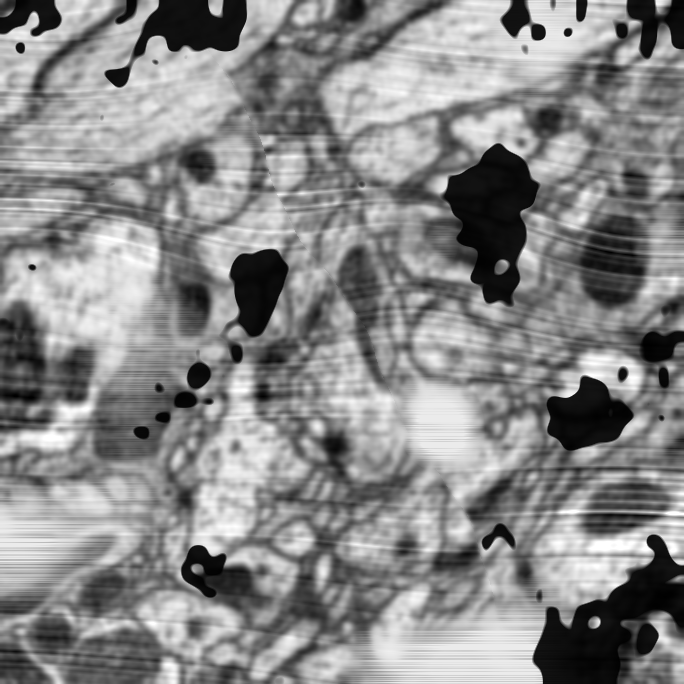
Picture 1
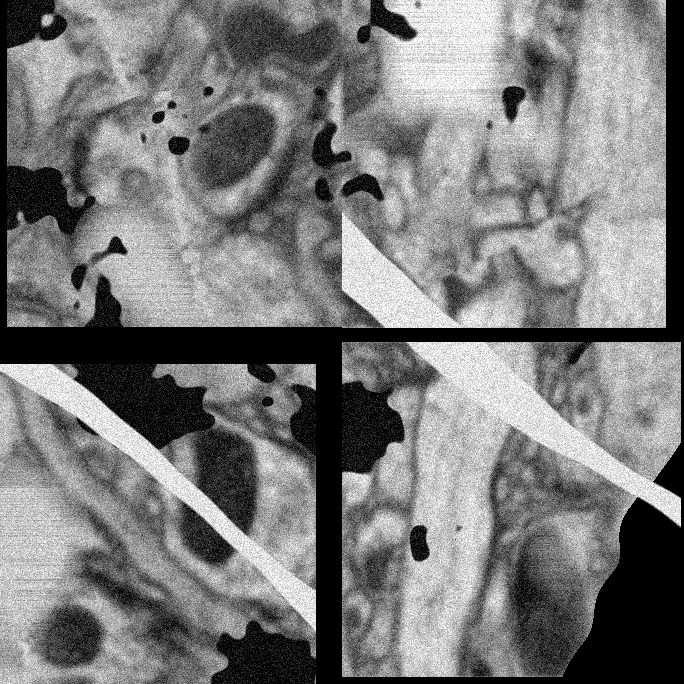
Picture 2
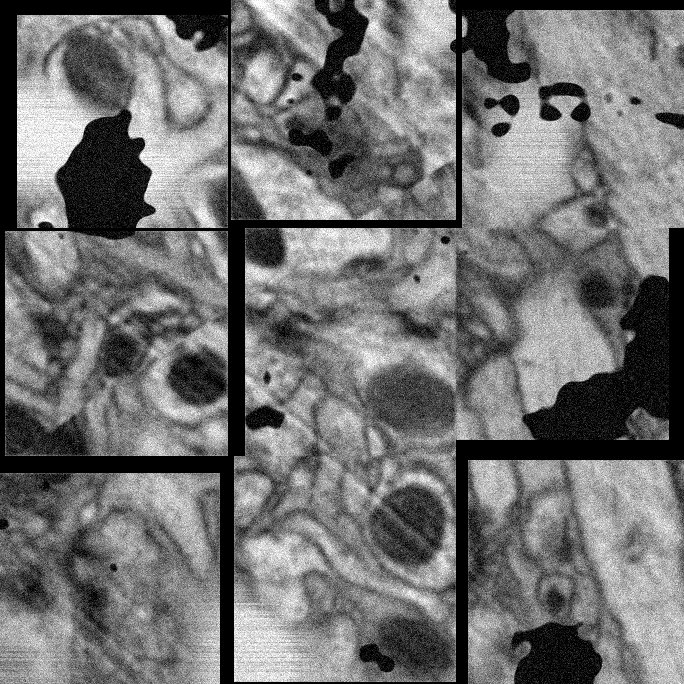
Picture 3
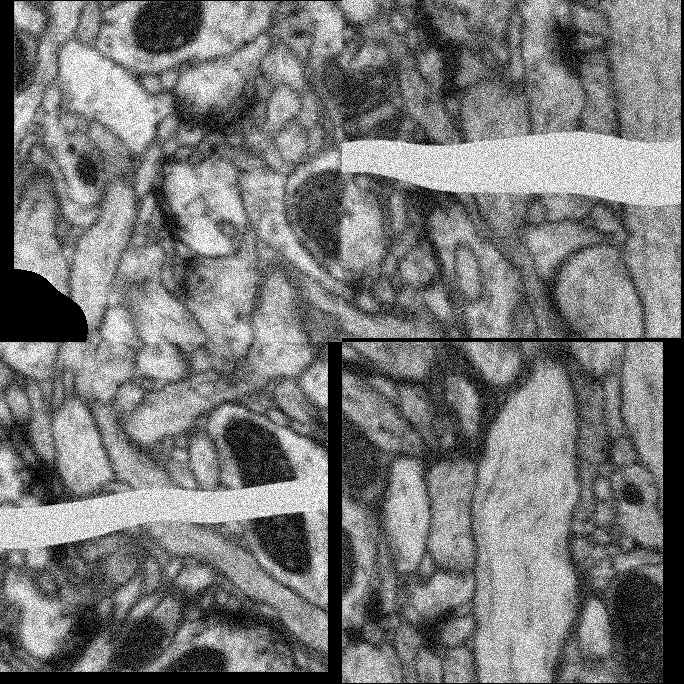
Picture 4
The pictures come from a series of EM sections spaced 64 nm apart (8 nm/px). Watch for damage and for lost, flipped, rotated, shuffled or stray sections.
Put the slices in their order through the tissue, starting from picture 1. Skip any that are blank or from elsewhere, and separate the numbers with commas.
1, 3, 2, 4

